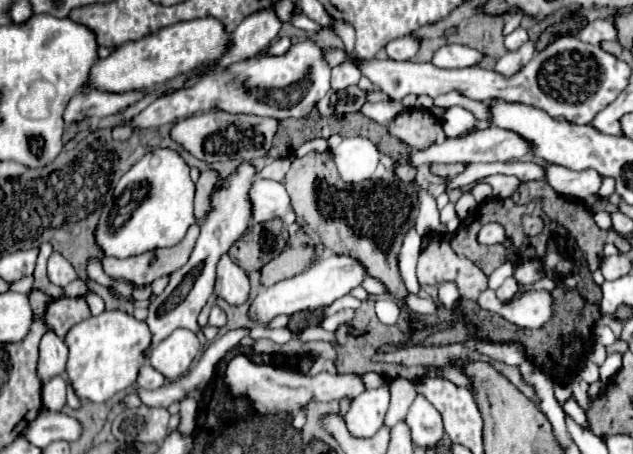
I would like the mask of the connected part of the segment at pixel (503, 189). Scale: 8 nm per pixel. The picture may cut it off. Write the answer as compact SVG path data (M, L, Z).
M490 175L484 179L478 179L474 183L470 183L468 187L462 187L462 193L472 191L472 187L476 187L478 183L488 183L493 189L494 197L512 197L512 193L518 189L520 181L516 177L508 177L508 175Z

